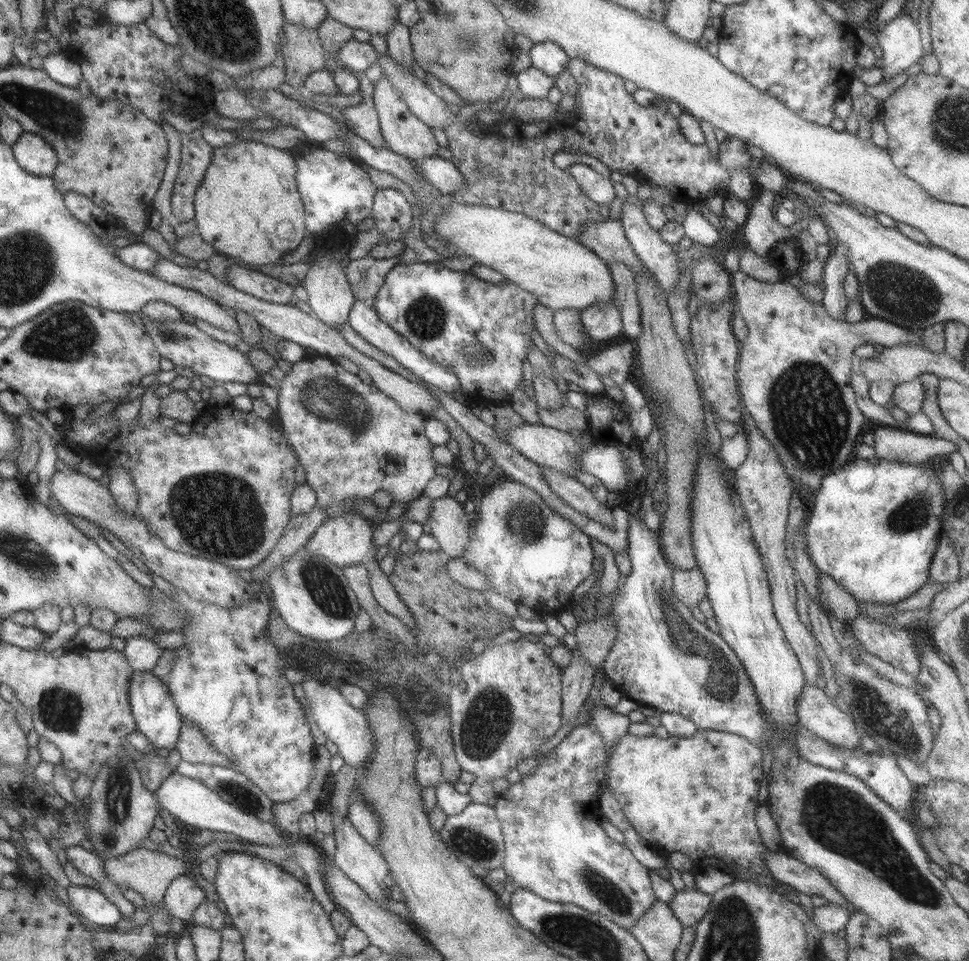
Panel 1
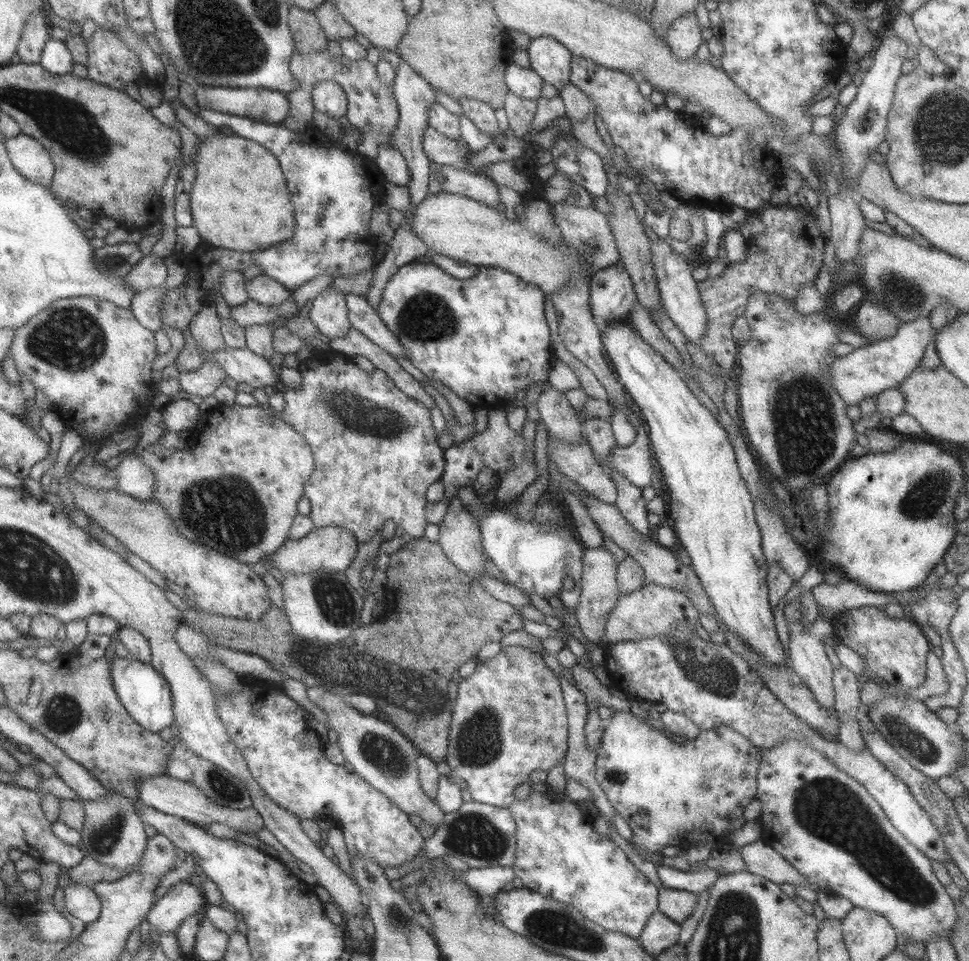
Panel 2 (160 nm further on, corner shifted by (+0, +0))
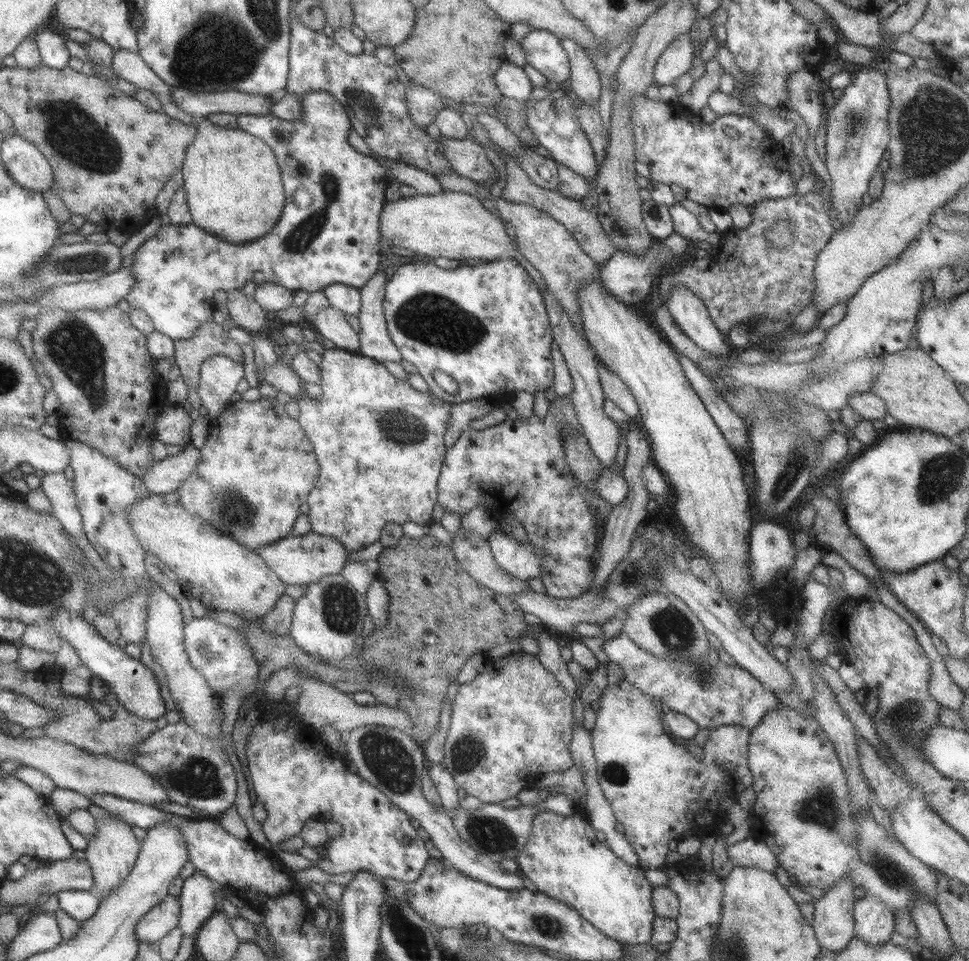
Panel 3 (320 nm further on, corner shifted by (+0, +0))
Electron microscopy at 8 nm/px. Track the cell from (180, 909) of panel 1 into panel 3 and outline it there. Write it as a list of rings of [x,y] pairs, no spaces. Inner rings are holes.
[[[167,895],[135,921],[133,930],[138,942],[157,944],[171,928],[178,924],[180,904],[177,896]]]

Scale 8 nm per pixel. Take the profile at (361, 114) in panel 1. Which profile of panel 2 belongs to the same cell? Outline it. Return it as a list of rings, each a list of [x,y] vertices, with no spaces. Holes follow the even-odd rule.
[[[383,144],[373,160],[386,181],[396,185],[407,185],[410,172],[402,154],[392,145]]]

